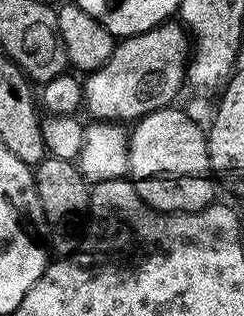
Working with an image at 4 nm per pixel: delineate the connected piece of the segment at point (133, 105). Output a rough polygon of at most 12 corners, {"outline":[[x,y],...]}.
{"outline":[[189,35],[124,38],[83,82],[100,122],[131,124],[184,89]]}

